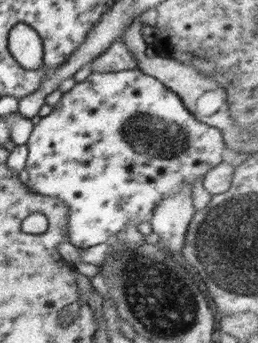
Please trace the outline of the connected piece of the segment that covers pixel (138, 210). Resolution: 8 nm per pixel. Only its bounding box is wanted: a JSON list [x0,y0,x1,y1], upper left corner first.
[25,69,226,249]

